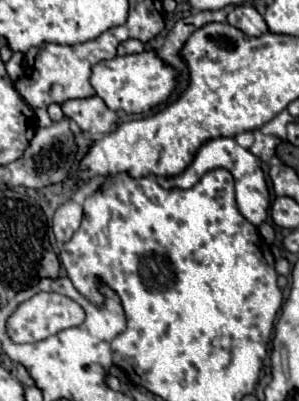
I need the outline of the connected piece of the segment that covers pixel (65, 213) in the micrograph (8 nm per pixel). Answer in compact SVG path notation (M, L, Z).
M67 202L57 208L53 216L53 232L59 244L65 244L71 240L71 236L79 230L83 220L83 208L75 202Z

